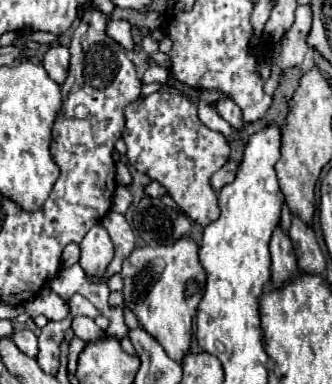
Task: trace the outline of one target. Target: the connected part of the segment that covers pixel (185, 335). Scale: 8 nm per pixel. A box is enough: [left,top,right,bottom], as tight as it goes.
[122,237,206,361]

